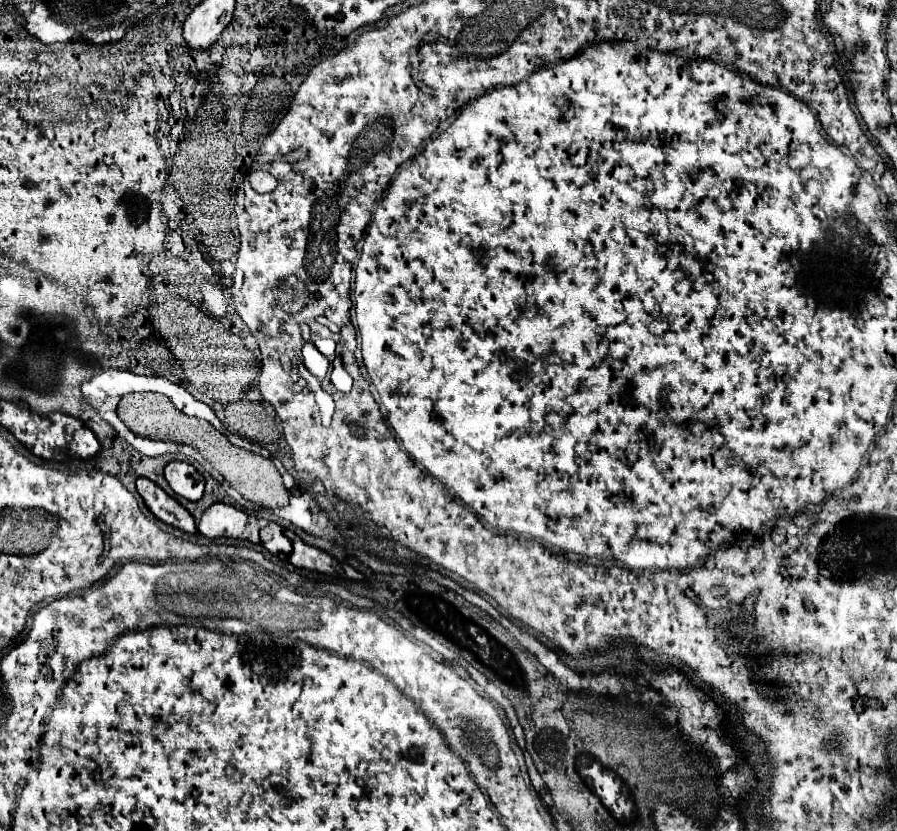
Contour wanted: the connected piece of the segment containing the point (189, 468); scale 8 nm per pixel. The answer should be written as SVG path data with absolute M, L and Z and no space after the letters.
M170 461L164 467L164 477L166 477L170 489L180 497L198 501L204 493L204 477L190 463Z

